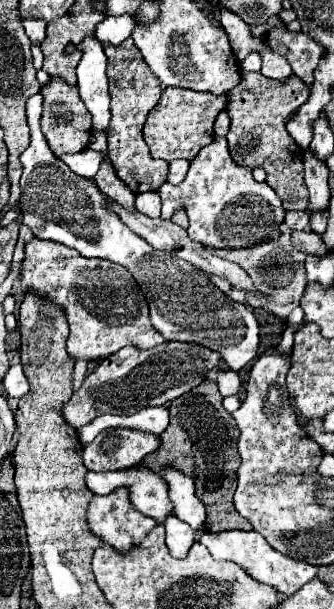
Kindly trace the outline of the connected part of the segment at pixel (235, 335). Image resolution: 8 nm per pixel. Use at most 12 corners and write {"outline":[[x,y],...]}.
{"outline":[[27,100],[21,222],[125,266],[165,340],[255,358],[259,324],[203,272],[155,250],[95,180],[51,152]]}

